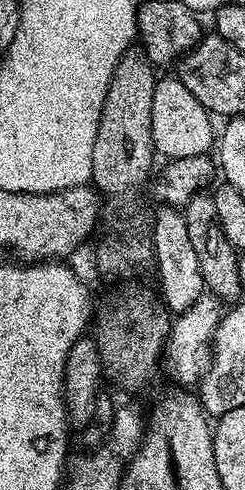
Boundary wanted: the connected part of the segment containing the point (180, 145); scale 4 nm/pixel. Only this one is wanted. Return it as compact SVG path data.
M176 76L161 78L153 93L151 104L151 136L153 137L153 149L158 155L166 154L166 159L186 158L187 156L199 156L209 154L215 142L214 119L208 110L187 92L181 79Z

